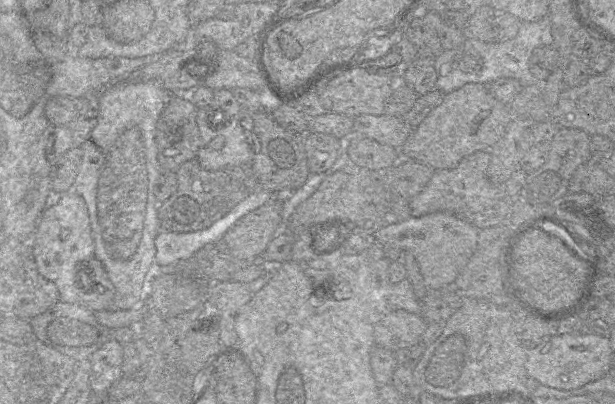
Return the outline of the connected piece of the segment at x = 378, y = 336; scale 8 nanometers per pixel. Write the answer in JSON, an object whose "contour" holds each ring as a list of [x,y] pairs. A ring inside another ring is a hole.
{"contour":[[[405,310],[390,311],[374,328],[376,346],[390,351],[411,349],[421,343],[428,323],[422,315]]]}

